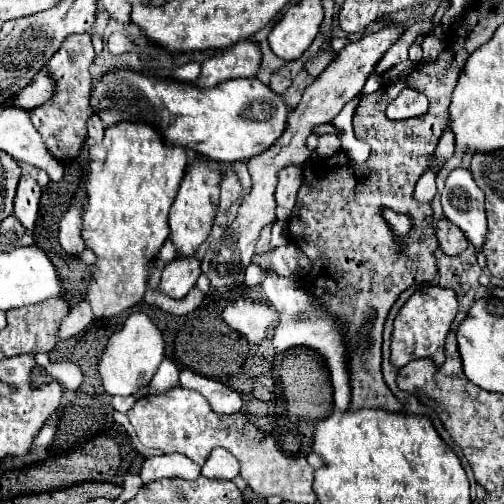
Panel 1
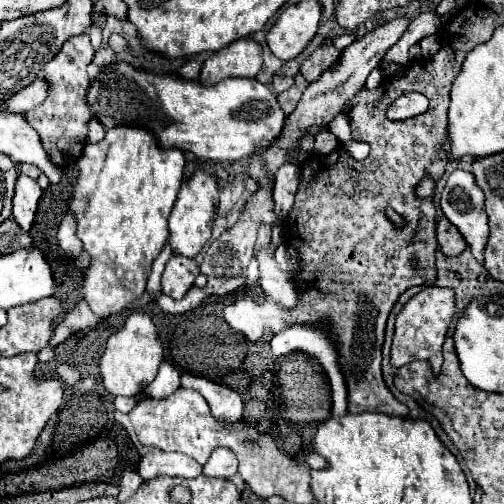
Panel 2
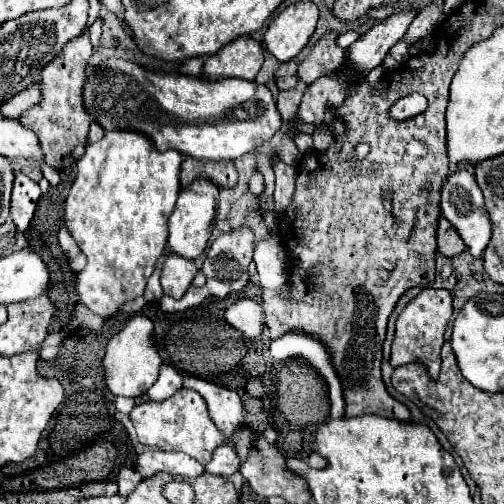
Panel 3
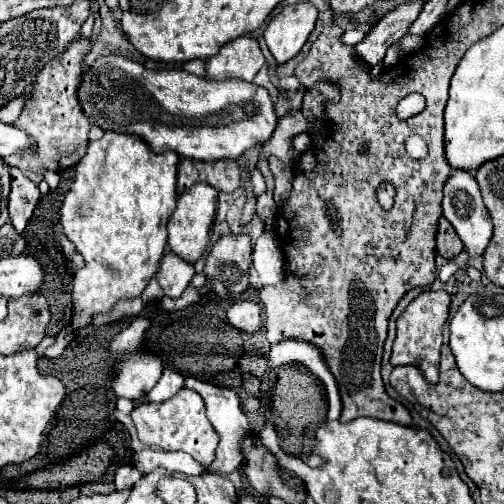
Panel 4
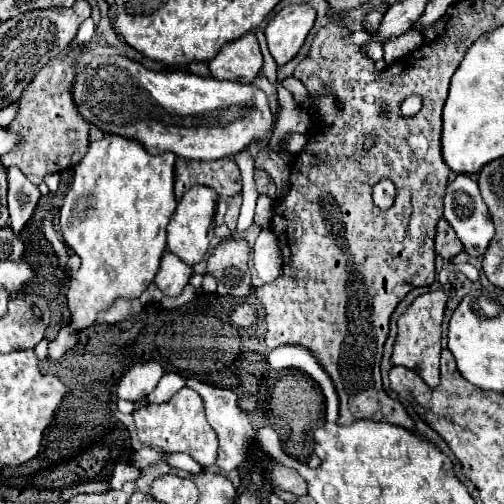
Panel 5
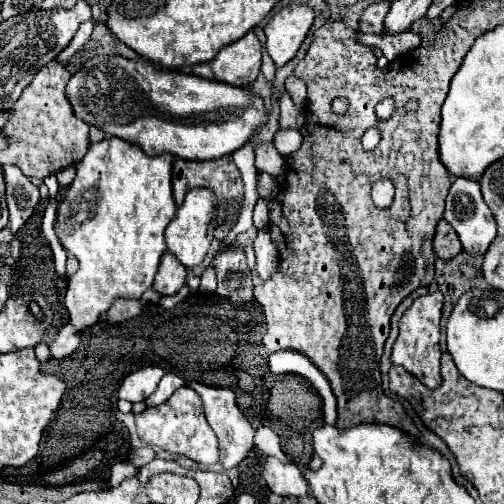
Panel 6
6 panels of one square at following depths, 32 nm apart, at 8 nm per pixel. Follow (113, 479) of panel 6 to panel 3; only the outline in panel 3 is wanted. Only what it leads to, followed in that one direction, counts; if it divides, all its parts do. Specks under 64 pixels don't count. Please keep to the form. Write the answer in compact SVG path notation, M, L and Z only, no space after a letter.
M121 468L116 479L119 494L127 497L135 490L142 477L136 469Z

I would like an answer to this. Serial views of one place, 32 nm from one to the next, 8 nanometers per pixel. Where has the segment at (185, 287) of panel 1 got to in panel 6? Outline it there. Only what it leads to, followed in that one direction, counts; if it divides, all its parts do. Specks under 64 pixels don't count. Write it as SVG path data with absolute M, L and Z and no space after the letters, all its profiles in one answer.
M166 252L160 260L160 268L154 278L152 288L164 296L174 296L186 284L186 274L188 274L188 268L184 264L180 264L180 260L176 260L176 256Z

